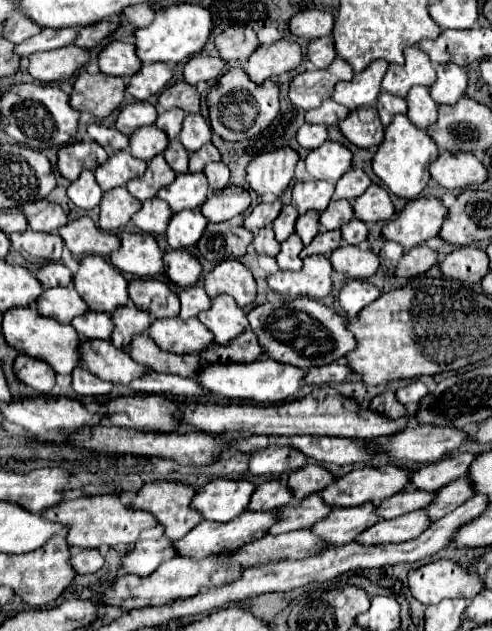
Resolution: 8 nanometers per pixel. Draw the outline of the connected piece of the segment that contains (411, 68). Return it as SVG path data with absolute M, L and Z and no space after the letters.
M407 47L405 65L389 65L381 87L391 95L407 97L407 91L413 85L431 87L431 83L435 83L435 69L427 53L423 53L419 47Z

